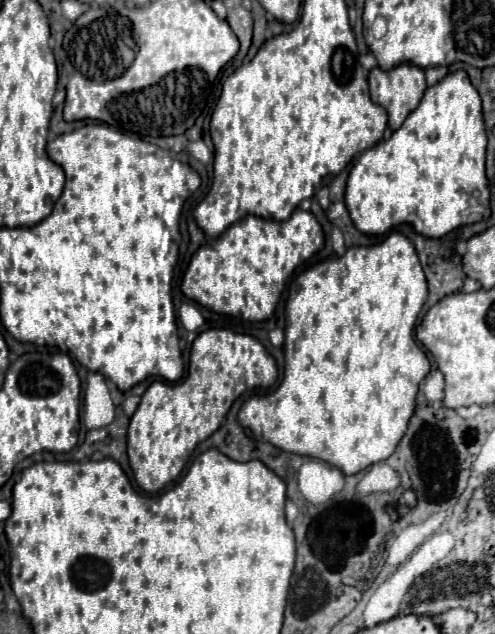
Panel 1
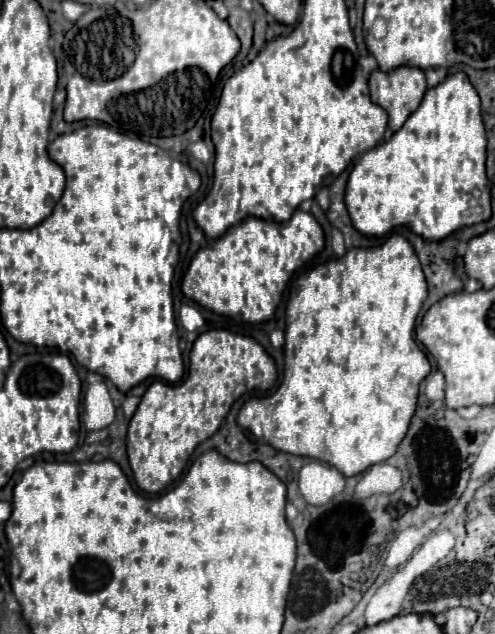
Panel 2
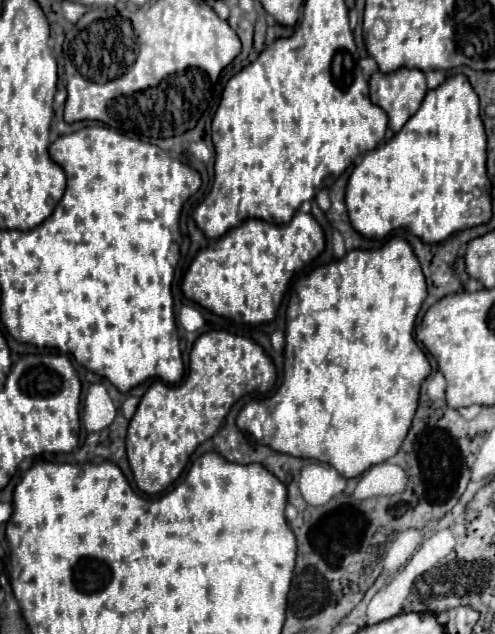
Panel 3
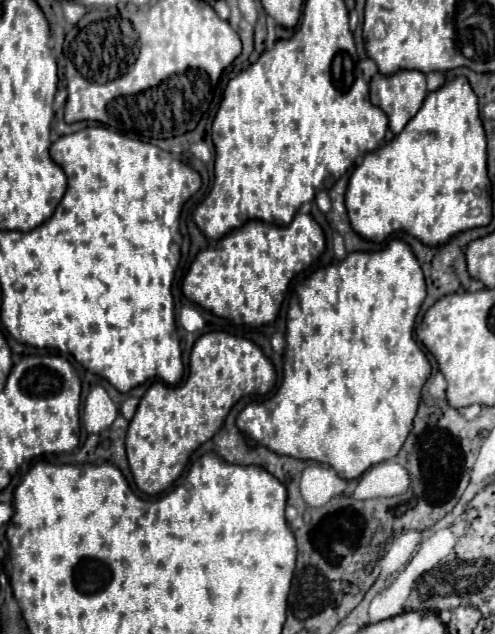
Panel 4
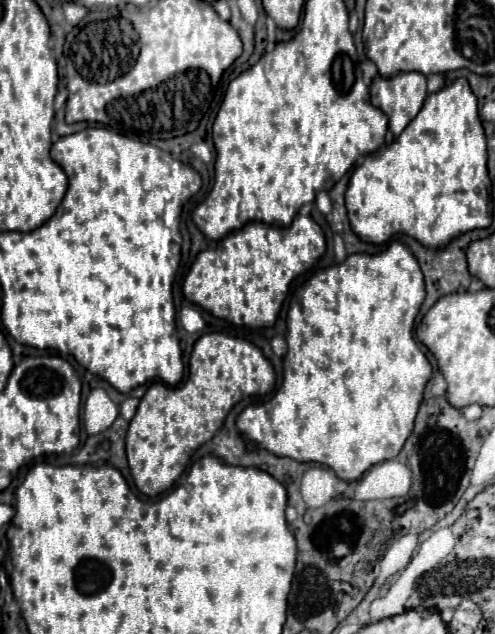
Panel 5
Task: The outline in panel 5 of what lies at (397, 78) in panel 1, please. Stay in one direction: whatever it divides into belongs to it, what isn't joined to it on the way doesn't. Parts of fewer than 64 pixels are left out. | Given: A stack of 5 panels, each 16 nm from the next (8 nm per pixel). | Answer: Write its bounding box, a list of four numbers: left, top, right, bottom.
[370,72,426,136]

